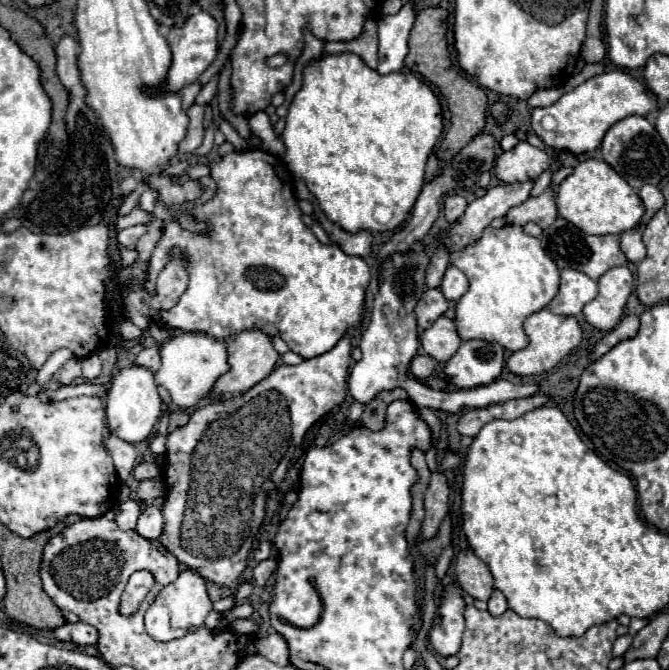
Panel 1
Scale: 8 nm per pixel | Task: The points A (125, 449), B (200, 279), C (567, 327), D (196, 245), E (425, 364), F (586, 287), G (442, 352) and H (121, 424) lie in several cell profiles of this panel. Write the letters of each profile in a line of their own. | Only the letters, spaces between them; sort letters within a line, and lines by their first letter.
A
B D
C
E
F
G
H

